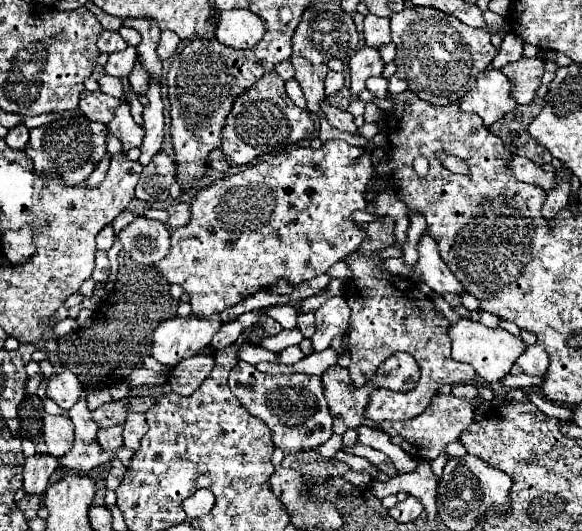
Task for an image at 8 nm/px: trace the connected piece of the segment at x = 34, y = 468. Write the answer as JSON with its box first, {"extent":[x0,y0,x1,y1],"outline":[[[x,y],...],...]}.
{"extent":[23,455,59,503],"outline":[[[35,455],[35,457],[25,459],[25,465],[23,465],[25,493],[37,495],[37,497],[41,497],[41,503],[45,503],[45,491],[49,487],[49,479],[57,467],[59,467],[59,463],[51,455]]]}

